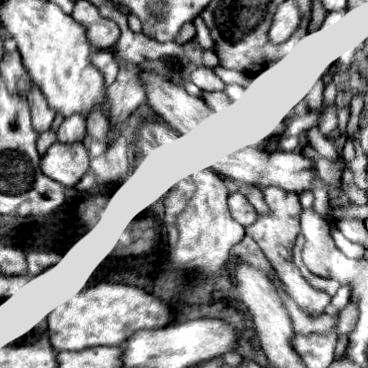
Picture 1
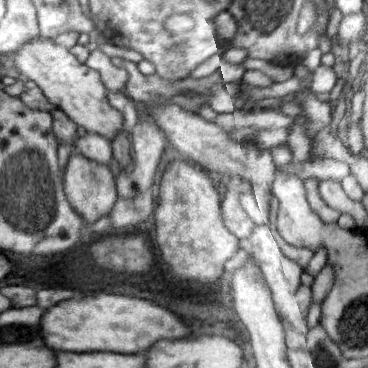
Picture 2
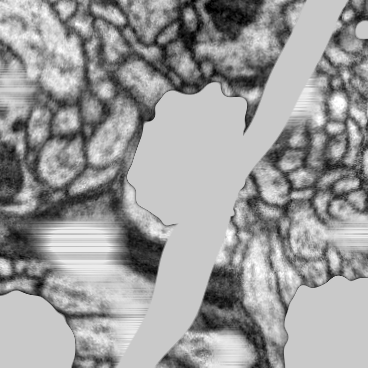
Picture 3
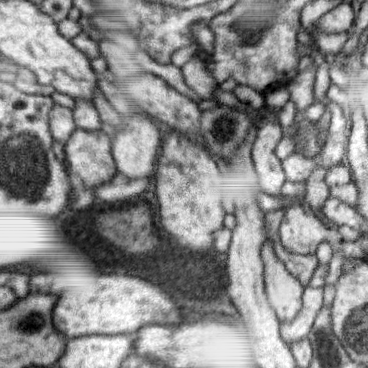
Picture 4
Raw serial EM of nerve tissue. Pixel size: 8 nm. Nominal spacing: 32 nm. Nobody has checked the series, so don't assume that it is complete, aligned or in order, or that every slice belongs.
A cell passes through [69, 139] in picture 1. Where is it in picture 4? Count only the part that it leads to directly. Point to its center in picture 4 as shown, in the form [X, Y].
[87, 119]

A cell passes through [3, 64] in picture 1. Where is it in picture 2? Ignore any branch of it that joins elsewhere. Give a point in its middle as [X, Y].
[32, 97]

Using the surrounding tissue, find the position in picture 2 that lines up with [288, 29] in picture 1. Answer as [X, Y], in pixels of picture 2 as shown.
[311, 25]

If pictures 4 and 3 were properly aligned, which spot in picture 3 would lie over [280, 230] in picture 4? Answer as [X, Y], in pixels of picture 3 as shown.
[287, 235]

